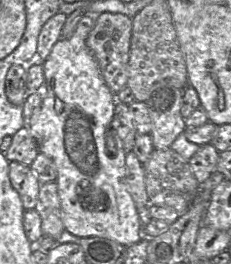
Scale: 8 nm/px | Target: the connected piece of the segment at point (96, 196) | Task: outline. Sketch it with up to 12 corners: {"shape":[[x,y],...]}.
{"shape":[[83,16],[43,63],[27,128],[56,165],[64,228],[144,235]]}

